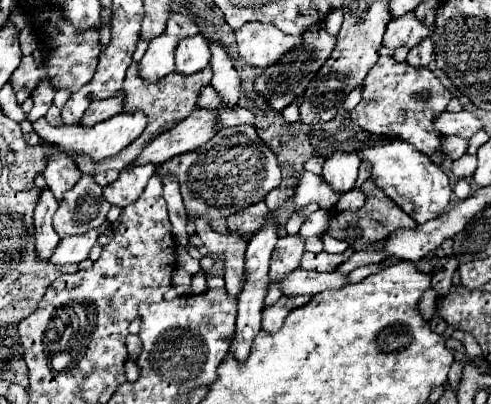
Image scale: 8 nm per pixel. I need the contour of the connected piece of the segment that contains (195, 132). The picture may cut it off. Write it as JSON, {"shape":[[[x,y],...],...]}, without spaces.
{"shape":[[[197,108],[189,118],[181,120],[177,126],[167,130],[165,134],[157,136],[133,162],[131,166],[141,164],[155,164],[161,166],[163,162],[171,160],[173,156],[197,150],[205,142],[213,138],[215,118],[219,110],[203,110]]]}

